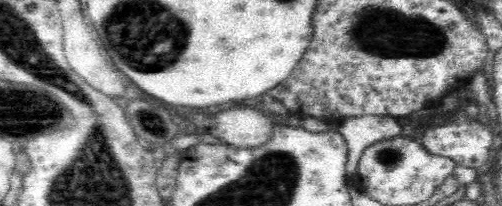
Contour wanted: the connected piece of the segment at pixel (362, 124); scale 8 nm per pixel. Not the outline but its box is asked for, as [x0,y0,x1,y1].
[335,115,403,173]

